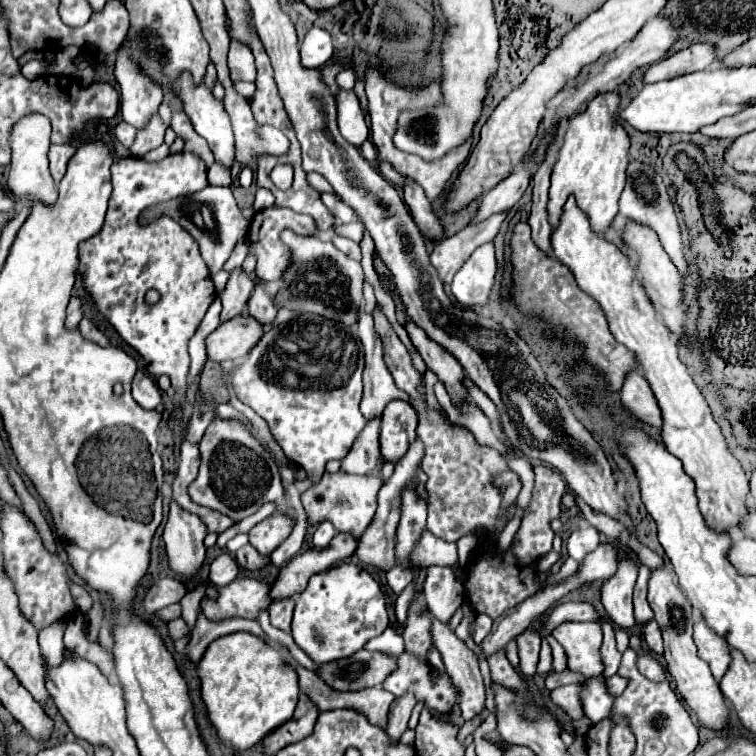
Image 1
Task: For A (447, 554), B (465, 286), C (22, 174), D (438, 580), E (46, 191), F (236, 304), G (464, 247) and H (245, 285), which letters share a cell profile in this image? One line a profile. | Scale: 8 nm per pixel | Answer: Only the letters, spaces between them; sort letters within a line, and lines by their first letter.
A
B
C E
D
F H
G

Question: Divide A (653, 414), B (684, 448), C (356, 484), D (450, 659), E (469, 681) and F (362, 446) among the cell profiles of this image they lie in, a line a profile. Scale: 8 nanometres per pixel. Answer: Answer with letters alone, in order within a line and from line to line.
A
B
C
D E
F

